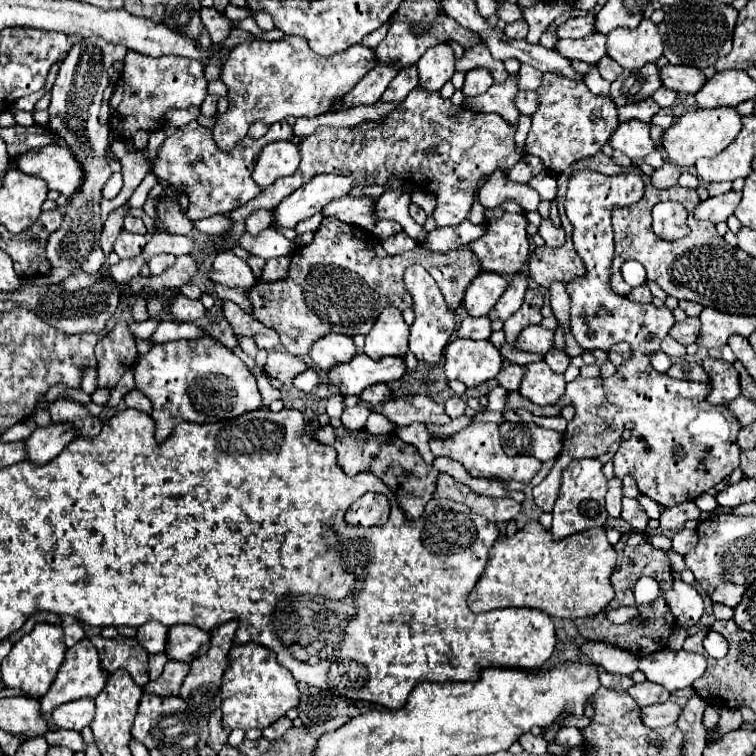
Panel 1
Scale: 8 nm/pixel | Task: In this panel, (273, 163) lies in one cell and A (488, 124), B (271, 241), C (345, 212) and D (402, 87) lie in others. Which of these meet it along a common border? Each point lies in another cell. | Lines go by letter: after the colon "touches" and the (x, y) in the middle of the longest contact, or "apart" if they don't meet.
A: touches (288, 174)
B: apart
C: apart
D: apart

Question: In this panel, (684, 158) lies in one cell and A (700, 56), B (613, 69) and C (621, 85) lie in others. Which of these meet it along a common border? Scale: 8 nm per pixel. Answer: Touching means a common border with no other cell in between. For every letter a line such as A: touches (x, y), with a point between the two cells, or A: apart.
A: apart
B: apart
C: apart

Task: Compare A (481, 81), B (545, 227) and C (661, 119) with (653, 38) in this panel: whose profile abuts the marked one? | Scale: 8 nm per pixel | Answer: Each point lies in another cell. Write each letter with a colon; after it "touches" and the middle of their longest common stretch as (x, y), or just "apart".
A: apart
B: apart
C: apart

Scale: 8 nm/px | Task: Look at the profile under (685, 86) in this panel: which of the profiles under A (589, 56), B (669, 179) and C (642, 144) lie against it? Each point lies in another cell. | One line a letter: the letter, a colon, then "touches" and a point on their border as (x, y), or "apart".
A: apart
B: apart
C: apart

